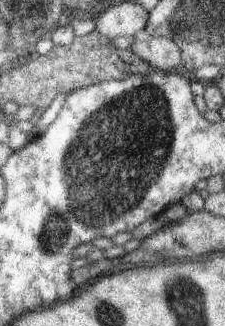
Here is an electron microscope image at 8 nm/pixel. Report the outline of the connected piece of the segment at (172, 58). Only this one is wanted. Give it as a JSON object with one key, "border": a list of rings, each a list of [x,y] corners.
{"border":[[[149,36],[142,41],[134,41],[128,49],[153,71],[170,72],[182,64],[179,48],[161,36]]]}

